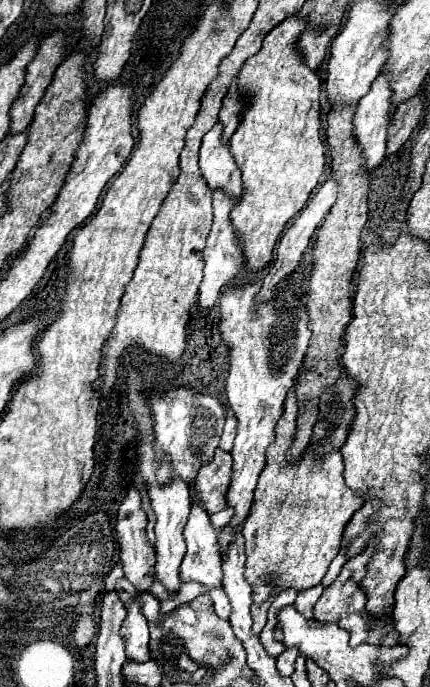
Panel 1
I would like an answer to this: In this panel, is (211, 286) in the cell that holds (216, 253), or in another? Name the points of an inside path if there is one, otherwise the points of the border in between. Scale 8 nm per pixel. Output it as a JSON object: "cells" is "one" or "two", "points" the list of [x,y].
{"cells":"one","points":[[211,270]]}

